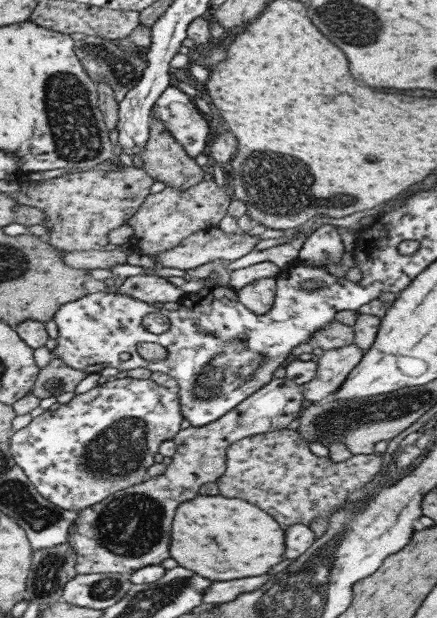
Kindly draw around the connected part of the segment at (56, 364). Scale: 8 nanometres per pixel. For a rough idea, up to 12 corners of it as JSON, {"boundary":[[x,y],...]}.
{"boundary":[[51,358],[29,393],[39,399],[73,394],[89,382],[83,371]]}

